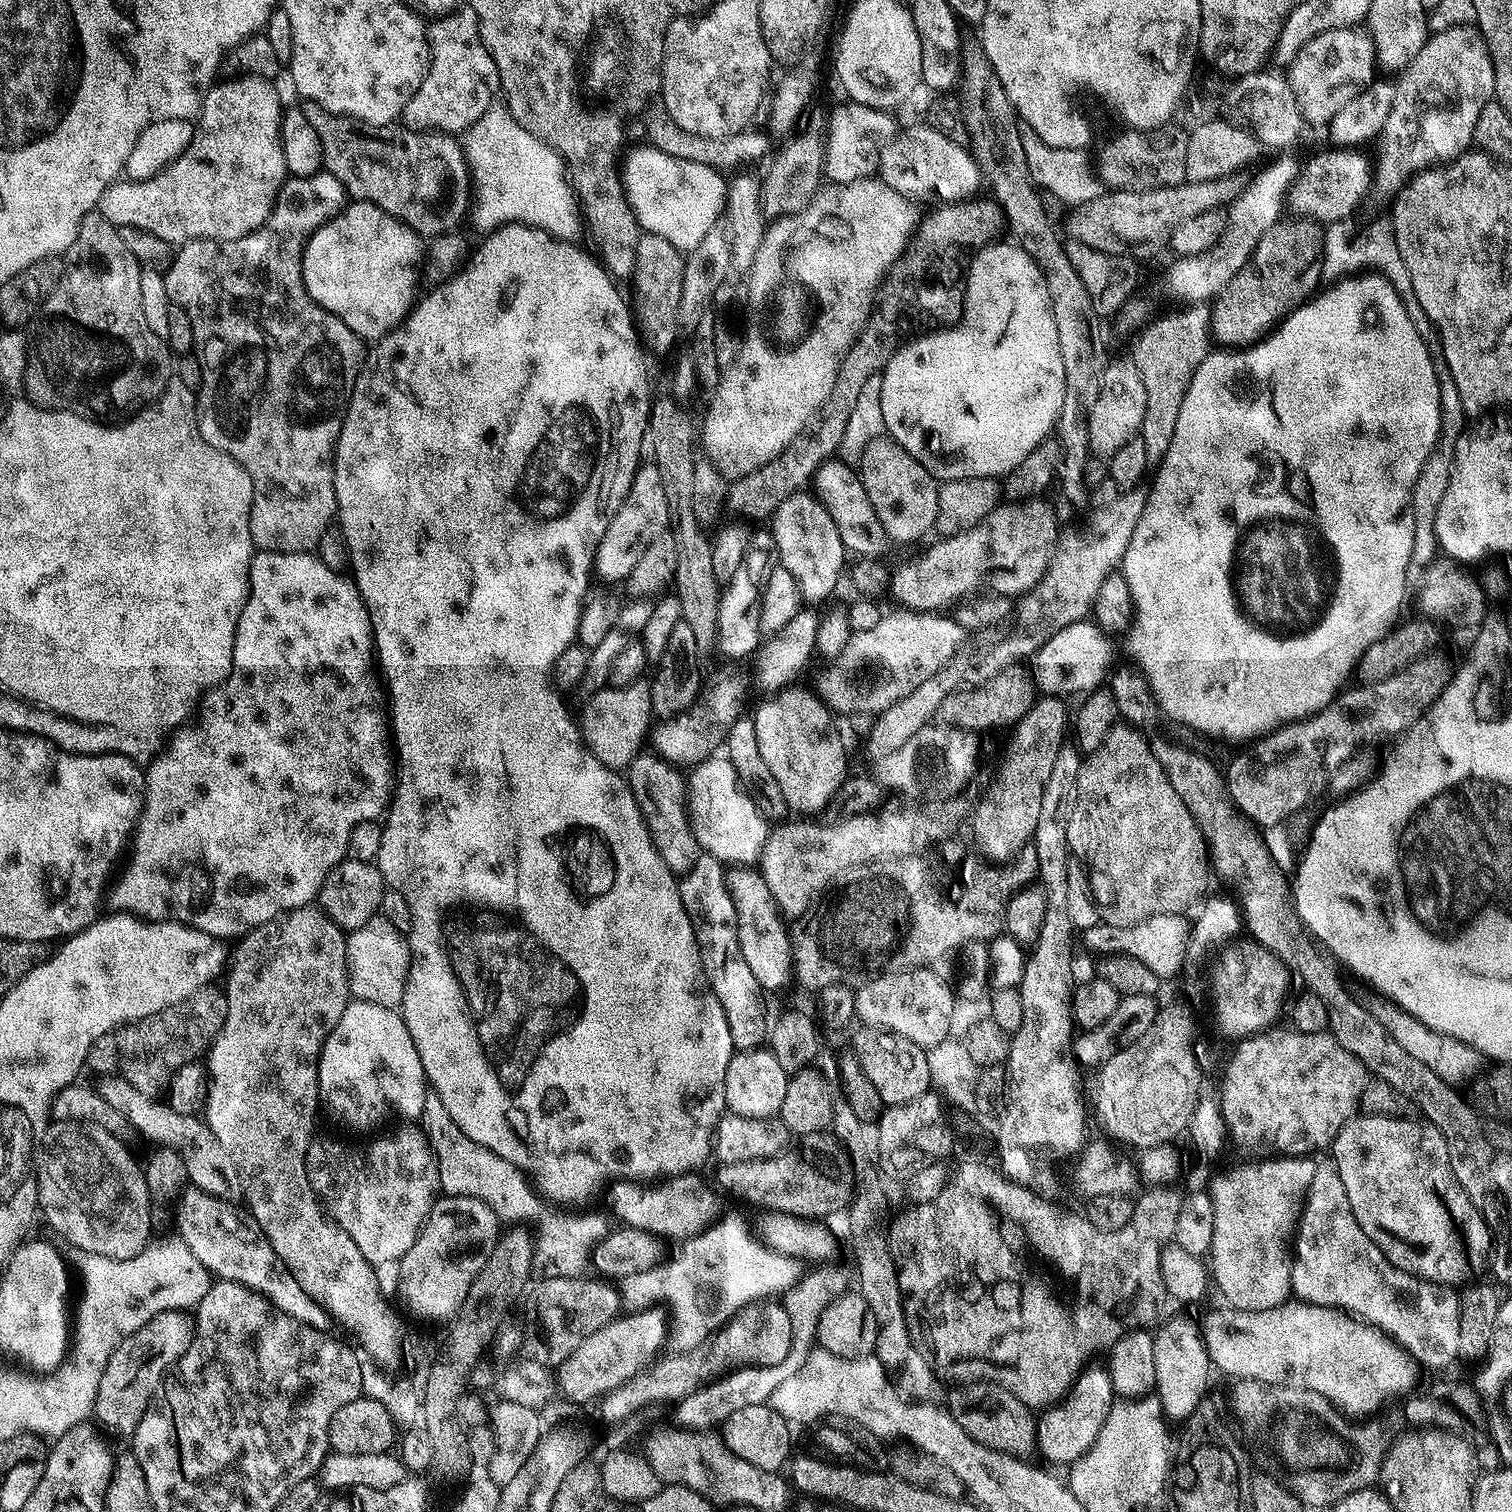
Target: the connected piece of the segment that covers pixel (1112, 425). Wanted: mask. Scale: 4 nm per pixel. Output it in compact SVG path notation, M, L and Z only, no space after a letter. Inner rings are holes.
M1131 358L1109 359L1106 374L1102 374L1102 390L1090 412L1090 450L1093 457L1109 461L1126 442L1140 435L1142 418L1146 418L1146 386L1142 386L1142 374Z

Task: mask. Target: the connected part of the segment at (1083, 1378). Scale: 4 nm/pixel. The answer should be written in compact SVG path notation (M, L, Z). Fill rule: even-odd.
M1085 1367L1059 1402L1043 1409L1034 1424L1034 1444L1049 1460L1047 1463L1071 1466L1096 1446L1102 1426L1112 1410L1114 1391L1103 1367ZM1052 1463L1052 1464L1051 1464Z

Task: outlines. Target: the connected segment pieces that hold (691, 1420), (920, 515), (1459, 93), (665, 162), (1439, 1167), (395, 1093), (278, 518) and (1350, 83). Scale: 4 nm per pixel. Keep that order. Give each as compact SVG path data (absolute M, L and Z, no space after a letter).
M824 1262L812 1273L801 1275L799 1282L794 1287L783 1293L782 1303L786 1314L790 1314L790 1350L786 1358L780 1364L775 1364L773 1368L762 1368L759 1366L740 1366L735 1370L724 1374L721 1380L716 1380L713 1384L705 1383L694 1392L688 1393L683 1400L675 1405L676 1420L681 1429L684 1430L712 1430L723 1425L734 1410L742 1410L742 1406L754 1406L755 1404L766 1404L771 1401L774 1390L786 1382L792 1374L798 1374L802 1370L802 1364L806 1362L812 1349L817 1347L816 1331L818 1322L822 1318L822 1312L834 1298L838 1298L842 1293L849 1291L848 1272L844 1268L839 1268L833 1262Z
M886 436L876 439L863 455L858 474L878 520L893 543L908 544L933 531L938 514L939 481L900 444Z
M1461 26L1429 35L1422 50L1418 50L1418 54L1399 76L1396 82L1397 97L1394 98L1393 109L1390 110L1390 116L1386 119L1384 131L1378 140L1378 176L1379 179L1381 176L1384 180L1404 182L1417 172L1461 156L1473 147L1478 114L1482 114L1482 106L1491 104L1494 100L1494 66L1480 33L1475 27Z
M651 146L630 152L622 164L624 191L641 229L647 235L666 238L679 252L694 251L698 242L721 223L729 185L725 173L702 166L702 162L670 158L670 154Z
M1357 1114L1345 1122L1342 1130L1332 1140L1330 1145L1331 1152L1331 1163L1335 1164L1338 1170L1338 1178L1342 1178L1342 1186L1346 1190L1346 1198L1350 1198L1350 1210L1354 1210L1354 1218L1358 1218L1358 1226L1362 1226L1366 1238L1370 1238L1384 1251L1386 1258L1391 1264L1398 1266L1402 1270L1406 1270L1410 1274L1421 1276L1423 1280L1449 1286L1460 1286L1465 1282L1471 1281L1473 1279L1472 1271L1475 1268L1482 1267L1483 1264L1485 1267L1492 1250L1492 1234L1488 1231L1488 1224L1482 1218L1479 1210L1474 1206L1474 1202L1470 1202L1466 1190L1462 1190L1458 1178L1454 1178L1452 1159L1446 1150L1446 1138L1442 1138L1442 1134L1434 1125L1420 1118L1415 1120L1399 1120L1398 1118L1386 1118L1385 1116Z
M349 999L338 1026L330 1030L322 1046L320 1065L318 1066L320 1083L320 1103L336 1120L341 1120L348 1128L356 1132L368 1132L376 1128L391 1112L397 1112L404 1120L419 1121L424 1114L426 1094L430 1091L424 1078L422 1062L418 1058L418 1046L410 1038L403 1015L395 1008L374 1006L374 1002Z
M318 171L309 176L288 176L284 181L284 185L280 187L280 192L276 196L274 206L270 210L270 214L266 218L266 222L258 230L254 230L250 234L246 234L237 240L187 240L185 244L179 245L175 249L172 265L164 272L164 281L166 282L166 294L172 303L182 306L182 310L186 310L187 316L190 318L190 326L194 326L194 354L200 363L202 370L202 382L198 389L196 398L196 421L200 427L202 438L206 438L206 442L210 442L210 446L214 446L218 450L222 450L226 454L230 454L230 458L234 458L234 462L238 462L246 470L246 474L250 474L250 482L254 490L254 498L250 506L250 534L252 535L253 545L261 552L307 552L311 553L322 538L322 534L326 534L326 530L333 527L334 521L337 519L338 513L336 510L336 487L334 486L334 470L336 469L336 443L340 437L340 431L344 425L346 418L346 410L350 406L350 398L354 394L354 386L356 379L360 377L360 370L364 367L364 358L366 355L365 341L354 334L354 330L350 330L350 326L346 326L346 322L342 322L342 318L338 318L334 314L330 314L322 306L318 306L318 302L314 302L314 298L310 298L310 294L304 285L304 248L308 244L308 240L317 230L326 222L330 222L337 216L342 209L346 207L346 193L342 182L338 182L338 178L334 178L334 174L326 171Z
M1363 27L1339 28L1318 34L1297 54L1286 79L1292 85L1300 113L1309 125L1328 126L1342 106L1349 105L1378 72L1378 45Z

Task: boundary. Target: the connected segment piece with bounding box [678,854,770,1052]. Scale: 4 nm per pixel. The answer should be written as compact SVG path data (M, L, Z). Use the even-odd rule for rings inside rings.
M701 854L698 862L679 877L678 883L682 906L686 906L686 914L694 926L704 973L718 1002L722 1002L726 1026L730 1026L733 1049L745 1052L761 1047L770 1036L770 1016L768 1020L764 1004L760 1001L762 989L758 978L754 978L746 958L742 958L742 946L738 942L738 914L728 889L725 865L718 858Z

